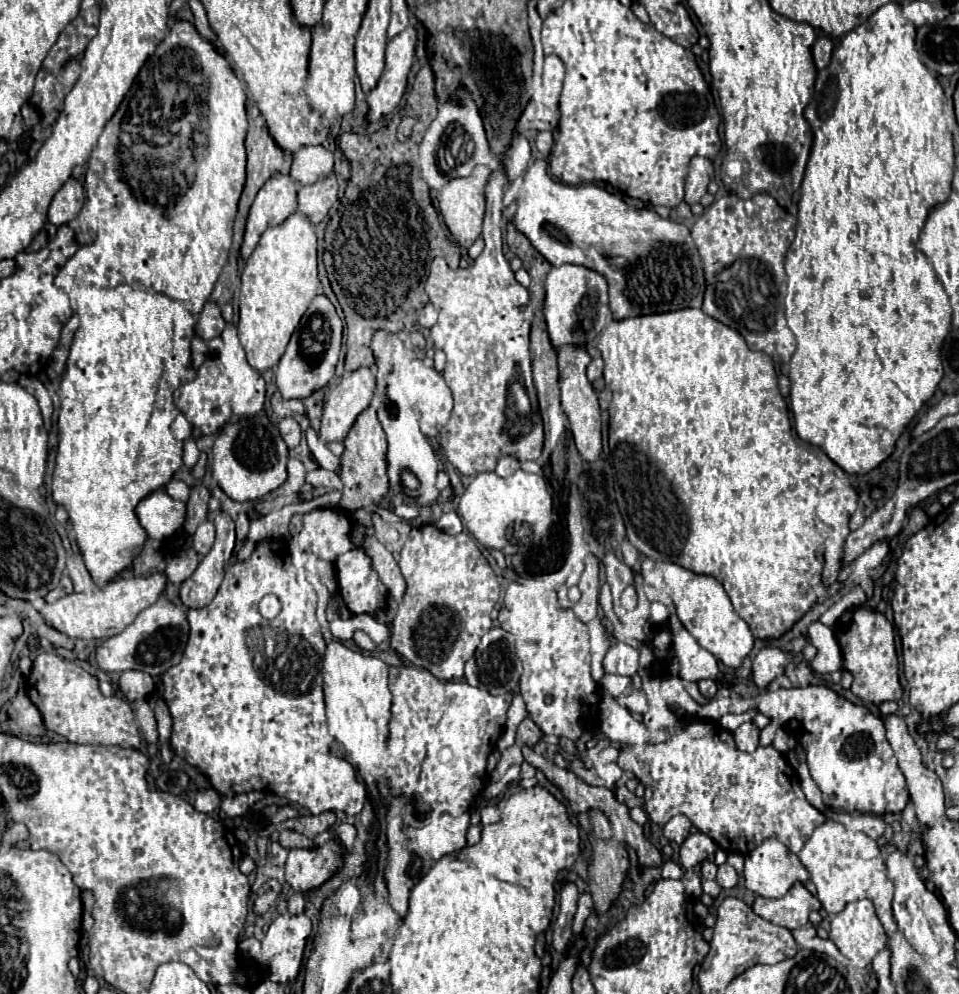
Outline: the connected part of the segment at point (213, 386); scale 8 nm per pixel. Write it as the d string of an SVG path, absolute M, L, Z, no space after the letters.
M209 351L205 363L197 369L197 377L191 383L183 383L175 391L175 405L191 421L195 435L211 435L234 415L231 408L232 396L230 378L221 370L218 358Z

